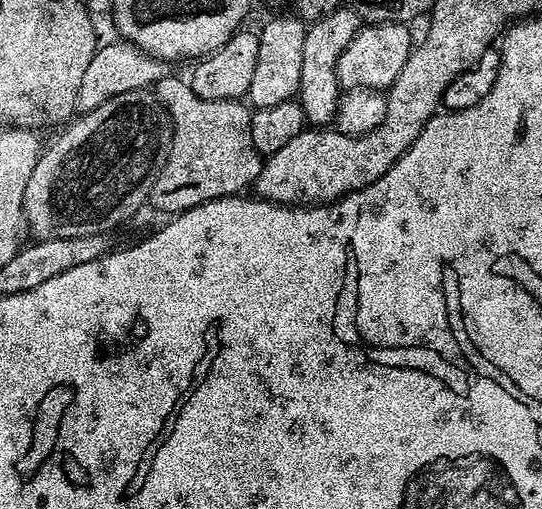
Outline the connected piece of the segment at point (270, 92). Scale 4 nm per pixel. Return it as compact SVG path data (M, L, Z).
M271 18L258 31L257 69L253 72L253 84L249 84L246 101L255 110L273 108L273 104L292 101L301 84L301 55L305 49L307 26L302 18Z

